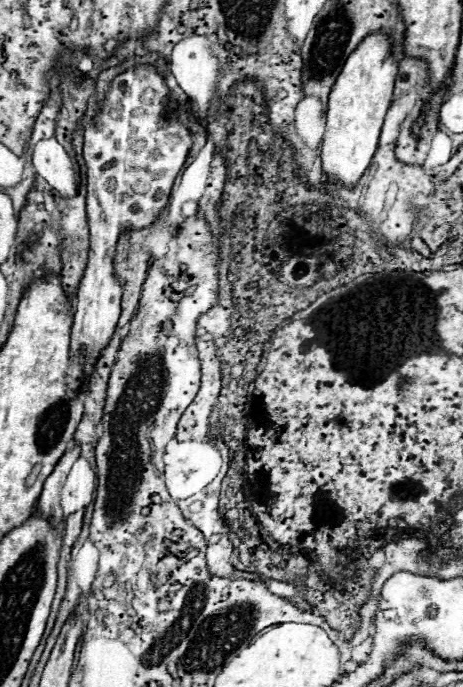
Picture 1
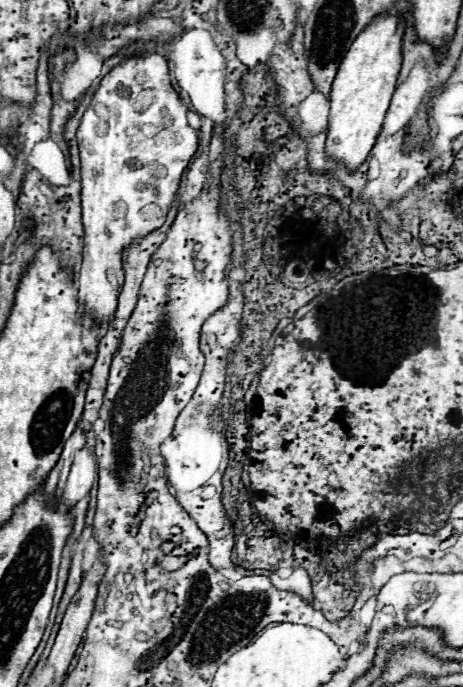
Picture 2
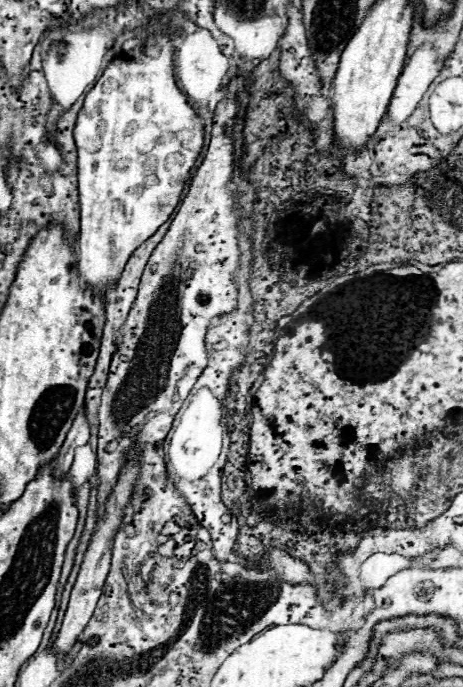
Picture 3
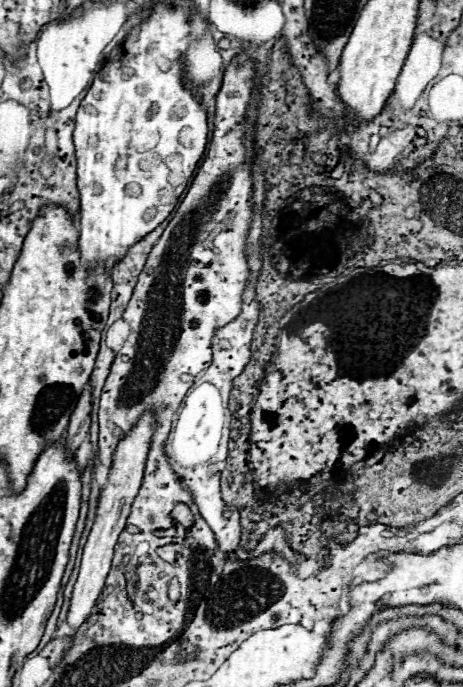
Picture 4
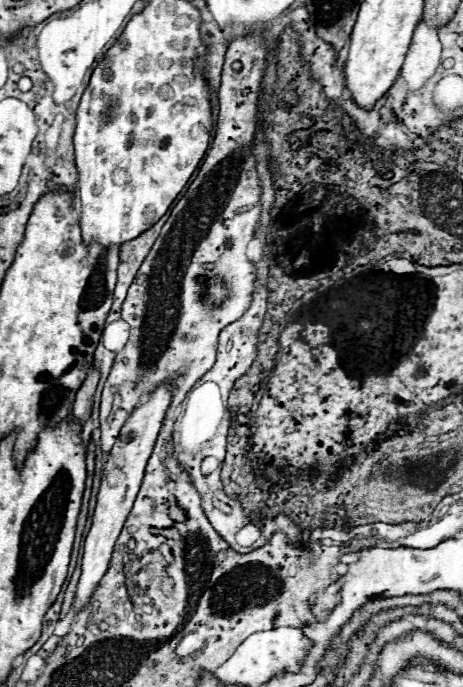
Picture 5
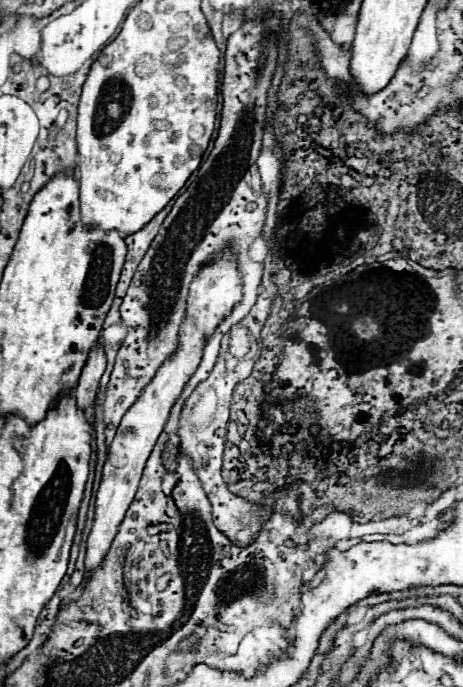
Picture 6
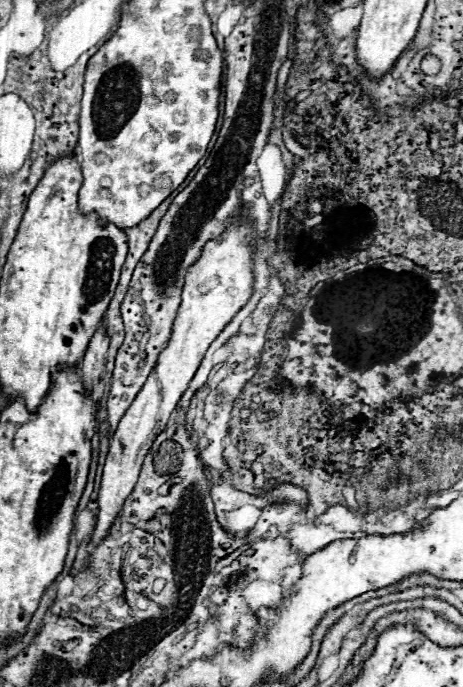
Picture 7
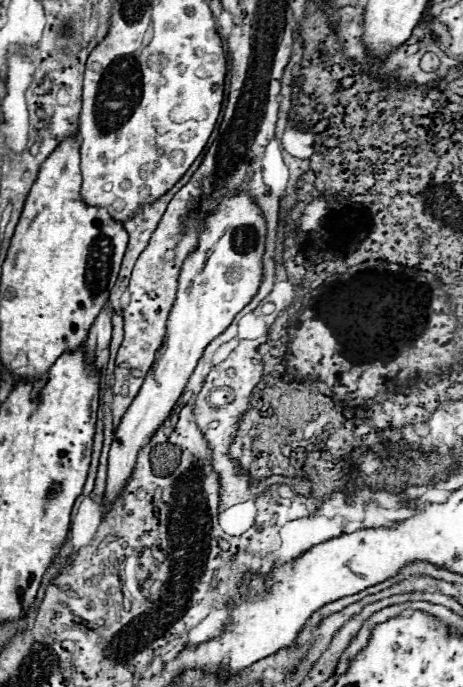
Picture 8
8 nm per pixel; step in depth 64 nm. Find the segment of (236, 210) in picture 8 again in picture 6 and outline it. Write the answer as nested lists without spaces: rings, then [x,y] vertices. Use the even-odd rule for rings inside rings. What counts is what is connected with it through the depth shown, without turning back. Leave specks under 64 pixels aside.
[[[234,256],[232,258],[220,258],[212,264],[206,264],[196,278],[190,284],[190,298],[188,298],[188,318],[184,320],[182,328],[180,328],[180,348],[162,364],[162,368],[158,370],[158,374],[154,376],[154,380],[144,388],[142,396],[136,400],[136,404],[124,414],[116,438],[108,448],[108,458],[104,464],[104,474],[102,474],[102,482],[96,494],[96,512],[94,512],[94,524],[90,530],[90,536],[86,540],[86,572],[84,572],[84,580],[82,586],[86,586],[86,582],[92,578],[92,574],[102,566],[110,544],[114,540],[114,536],[118,534],[118,528],[136,496],[140,478],[142,478],[142,470],[144,464],[168,420],[168,414],[176,402],[176,398],[180,396],[184,384],[188,382],[188,378],[192,376],[192,372],[198,366],[198,360],[202,356],[202,346],[206,342],[206,338],[212,334],[212,330],[222,322],[224,316],[228,316],[228,312],[240,302],[242,298],[242,286],[240,286],[240,272],[234,264]]]

